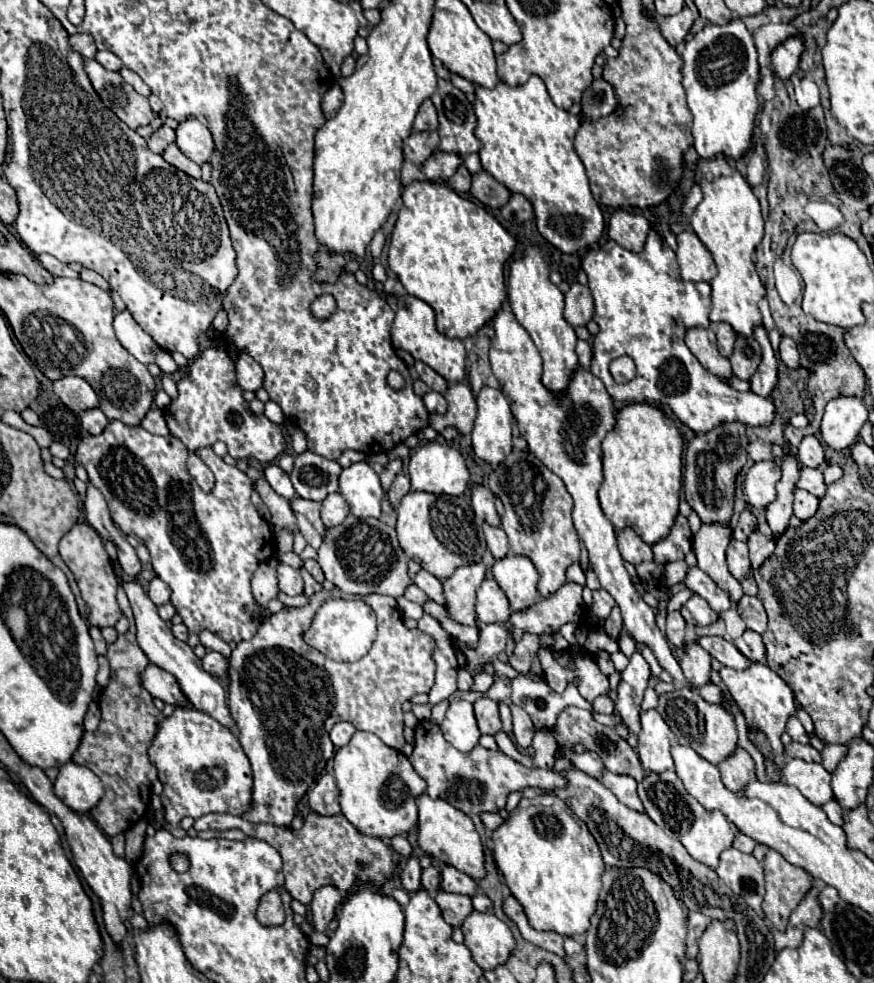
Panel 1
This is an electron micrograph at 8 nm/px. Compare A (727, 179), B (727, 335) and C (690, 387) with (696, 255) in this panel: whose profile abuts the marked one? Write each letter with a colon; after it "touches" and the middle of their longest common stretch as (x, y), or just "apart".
A: touches (708, 250)
B: apart
C: touches (681, 277)

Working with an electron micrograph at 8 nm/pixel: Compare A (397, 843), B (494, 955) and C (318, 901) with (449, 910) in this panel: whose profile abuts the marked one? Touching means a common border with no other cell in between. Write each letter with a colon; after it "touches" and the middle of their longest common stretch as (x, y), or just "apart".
A: apart
B: touches (464, 917)
C: apart

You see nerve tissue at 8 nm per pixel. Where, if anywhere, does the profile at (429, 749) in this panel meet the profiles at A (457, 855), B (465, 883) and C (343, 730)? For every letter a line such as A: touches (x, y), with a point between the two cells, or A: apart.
A: touches (448, 802)
B: apart
C: apart

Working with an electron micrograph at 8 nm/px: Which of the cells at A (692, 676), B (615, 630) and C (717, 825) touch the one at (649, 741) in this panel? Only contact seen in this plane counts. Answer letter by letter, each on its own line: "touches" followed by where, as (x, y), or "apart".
A: apart
B: apart
C: touches (659, 772)

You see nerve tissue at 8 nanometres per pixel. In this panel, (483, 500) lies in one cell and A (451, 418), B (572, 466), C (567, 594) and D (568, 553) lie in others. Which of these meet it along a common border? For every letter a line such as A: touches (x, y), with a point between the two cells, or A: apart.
A: apart
B: apart
C: apart
D: touches (490, 490)

